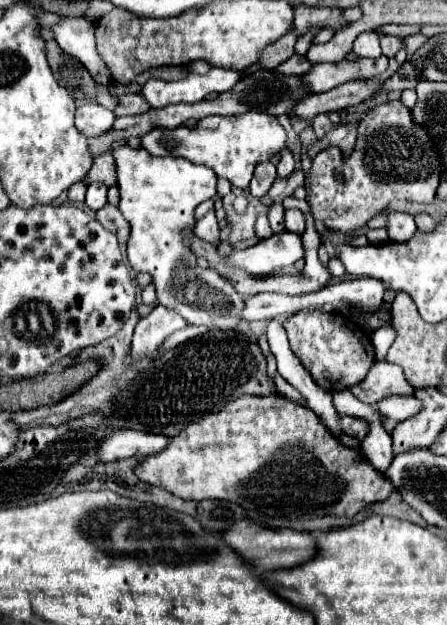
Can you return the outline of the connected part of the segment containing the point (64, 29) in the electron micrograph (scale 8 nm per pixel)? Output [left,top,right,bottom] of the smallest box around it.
[53,17,111,85]

